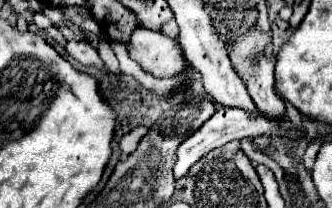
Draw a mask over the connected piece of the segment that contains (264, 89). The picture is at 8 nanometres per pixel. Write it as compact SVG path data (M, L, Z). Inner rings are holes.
M252 30L246 38L236 40L230 50L230 60L236 74L246 82L248 94L260 112L284 118L284 102L274 90L274 58L264 56L264 48L270 42L268 34Z

